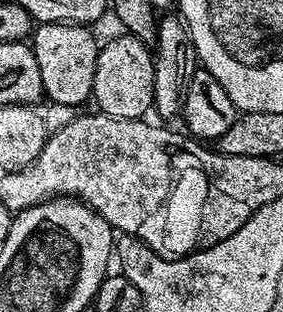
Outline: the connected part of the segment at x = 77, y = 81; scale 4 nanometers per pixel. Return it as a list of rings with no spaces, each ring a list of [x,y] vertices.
[[[42,23],[31,32],[30,46],[42,73],[44,94],[60,107],[76,107],[92,99],[98,42],[83,23]]]

